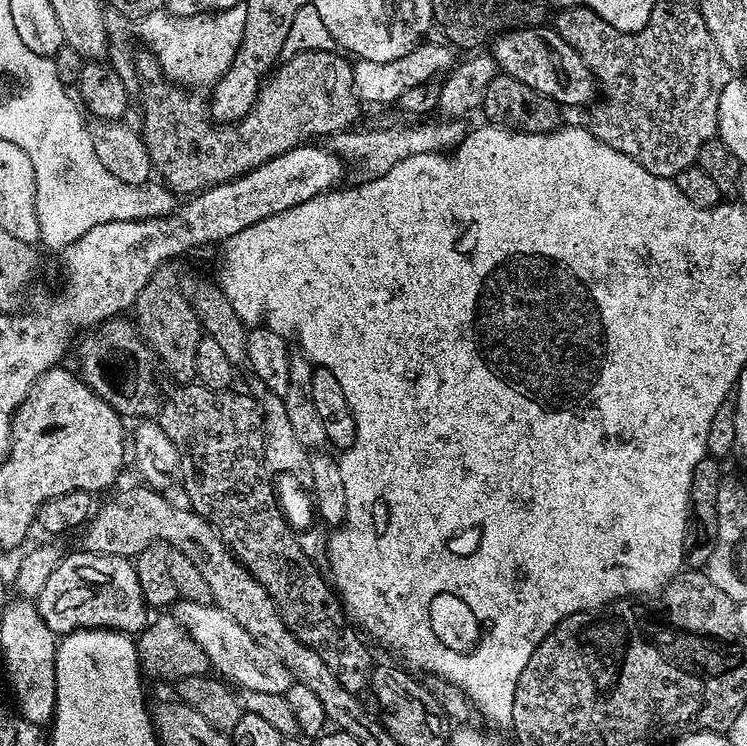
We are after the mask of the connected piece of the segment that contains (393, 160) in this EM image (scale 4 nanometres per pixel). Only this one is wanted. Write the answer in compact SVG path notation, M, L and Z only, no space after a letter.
M442 118L440 120L438 124L414 122L418 124L410 124L406 128L372 128L369 132L345 130L335 133L331 137L330 148L340 157L341 161L348 163L349 160L356 167L361 181L373 180L386 174L386 170L398 166L400 160L414 158L418 154L434 154L435 152L448 154L455 150L468 135L469 125L464 125L465 121L460 118Z

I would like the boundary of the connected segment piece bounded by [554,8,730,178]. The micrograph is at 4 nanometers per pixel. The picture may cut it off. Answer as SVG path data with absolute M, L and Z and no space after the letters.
M562 8L555 13L554 27L568 45L582 58L592 77L596 79L599 95L604 96L604 104L596 102L591 105L592 124L590 131L592 137L601 140L606 146L634 158L650 174L655 176L667 176L675 178L682 170L693 167L698 158L698 150L707 140L717 135L720 123L718 122L718 102L726 82L730 79L730 70L718 54L718 46L714 46L714 38L702 18L702 10L698 14L684 14L682 18L676 18L678 24L674 24L674 34L670 36L670 52L664 56L668 60L668 68L610 68L610 52L606 52L604 42L598 38L604 38L604 27L607 22L594 10L589 8Z

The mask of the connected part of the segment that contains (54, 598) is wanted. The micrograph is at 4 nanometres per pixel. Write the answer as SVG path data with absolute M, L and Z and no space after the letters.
M77 550L61 555L50 570L41 592L34 596L38 615L55 634L99 628L125 634L139 634L150 623L150 609L138 586L135 563L127 556L107 556Z

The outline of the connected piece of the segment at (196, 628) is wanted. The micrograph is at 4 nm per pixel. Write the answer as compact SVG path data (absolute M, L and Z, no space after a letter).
M180 598L171 605L170 612L186 630L186 634L190 634L190 638L202 646L202 654L206 654L211 671L223 677L229 685L240 690L284 694L294 682L289 668L273 656L263 642L246 634L246 630L242 630L242 626L238 626L238 622L234 622L234 618L230 618L230 614L226 614L226 610L216 604Z

